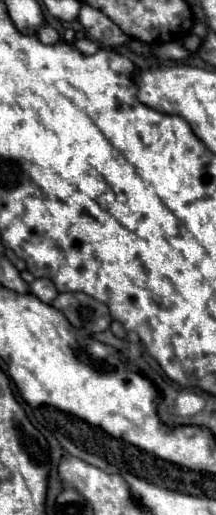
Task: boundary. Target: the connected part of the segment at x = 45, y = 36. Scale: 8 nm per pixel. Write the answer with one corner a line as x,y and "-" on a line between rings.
44,25
42,31
38,31
38,39
40,39
44,45
56,45
56,43
60,43
60,35
58,35
50,25

